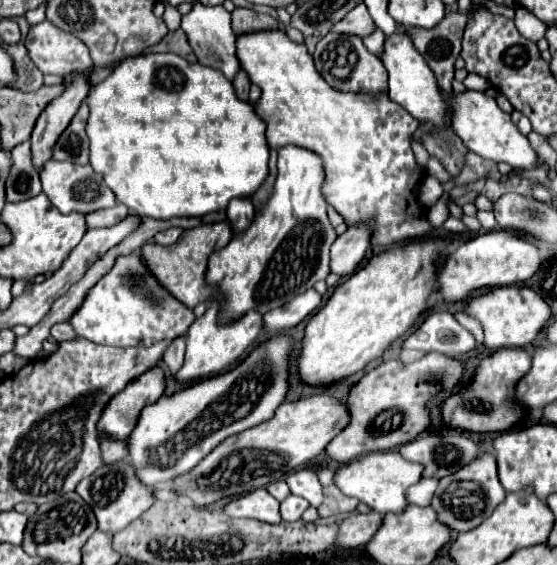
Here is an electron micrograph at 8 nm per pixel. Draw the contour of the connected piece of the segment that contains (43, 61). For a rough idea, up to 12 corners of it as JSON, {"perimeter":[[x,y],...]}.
{"perimeter":[[48,20],[26,48],[44,74],[66,78],[94,66],[88,46]]}

